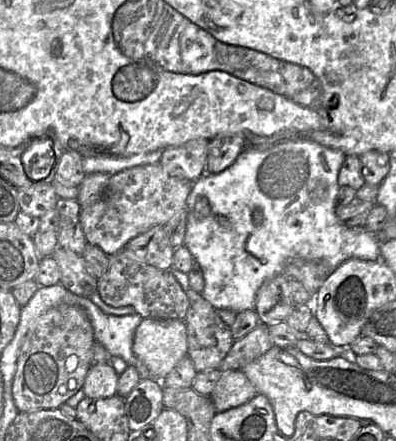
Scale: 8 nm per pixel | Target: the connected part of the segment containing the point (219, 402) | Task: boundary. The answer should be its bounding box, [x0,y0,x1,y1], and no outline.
[210,370,257,412]

